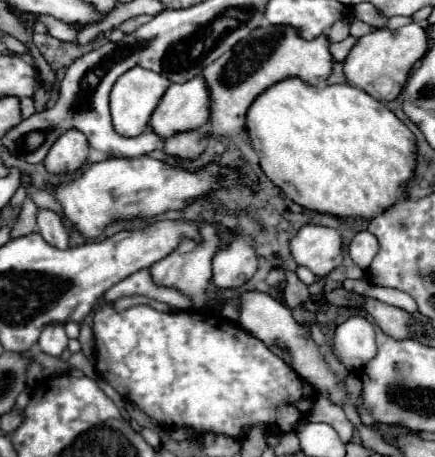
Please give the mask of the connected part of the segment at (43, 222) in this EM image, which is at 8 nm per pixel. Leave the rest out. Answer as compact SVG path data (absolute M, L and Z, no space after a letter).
M41 209L37 213L37 231L43 235L43 239L49 245L53 245L57 249L69 247L69 231L63 227L63 223L55 211Z

